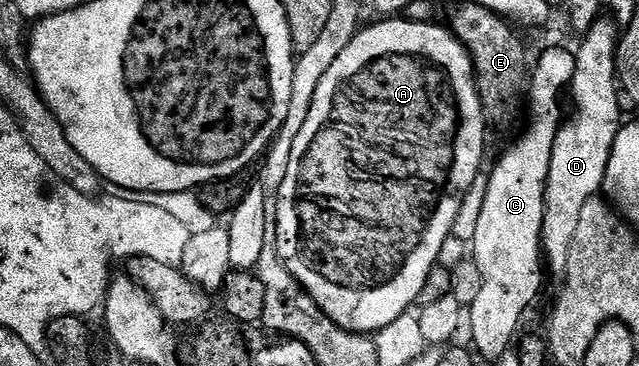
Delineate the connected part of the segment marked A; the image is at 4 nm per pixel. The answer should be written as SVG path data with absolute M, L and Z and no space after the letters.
M401 19L379 21L382 21L379 25L367 24L359 28L352 43L344 47L340 59L336 59L324 79L320 79L320 87L316 87L316 99L312 99L312 111L308 111L308 119L304 119L304 127L300 127L296 143L292 143L288 175L284 175L284 183L276 194L276 235L280 259L302 285L302 290L321 307L324 315L328 315L328 319L332 319L349 333L363 335L376 335L384 327L388 327L388 323L396 323L400 315L411 312L420 291L424 291L424 279L428 279L428 271L432 271L438 264L444 239L451 237L454 232L462 200L468 195L474 180L483 172L482 156L488 146L488 126L474 79L474 61L470 58L470 52L458 42L458 38L449 28L442 26L441 29L441 24L438 23Z

